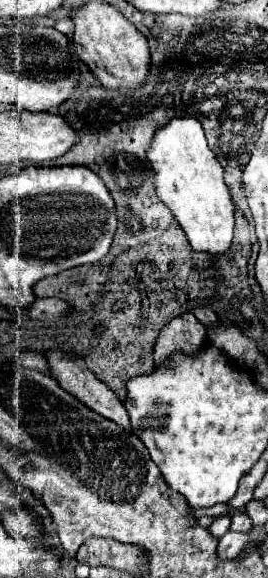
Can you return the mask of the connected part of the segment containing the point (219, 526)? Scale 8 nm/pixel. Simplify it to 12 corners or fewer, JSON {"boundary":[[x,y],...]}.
{"boundary":[[221,516],[209,526],[215,538],[229,532],[231,518]]}

